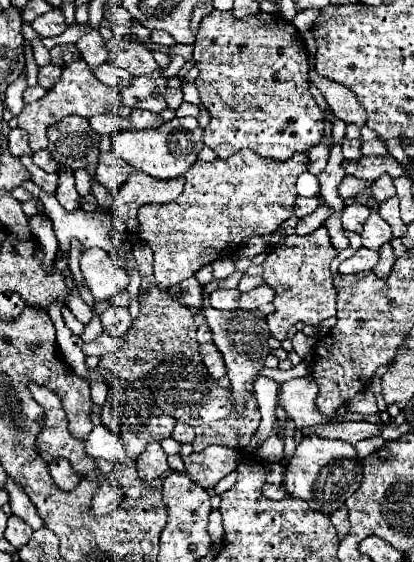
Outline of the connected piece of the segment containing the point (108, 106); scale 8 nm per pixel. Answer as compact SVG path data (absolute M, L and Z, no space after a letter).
M76 60L76 62L68 64L68 66L64 66L60 82L52 90L48 90L44 98L24 106L24 110L18 114L18 126L28 132L30 148L36 152L36 150L42 150L42 148L48 146L46 130L52 124L56 124L58 120L62 120L64 116L78 114L78 116L84 116L84 118L92 118L96 114L108 114L112 108L116 108L120 104L122 104L122 100L120 100L118 90L102 84L92 74L92 70L88 68L88 64L84 60Z

